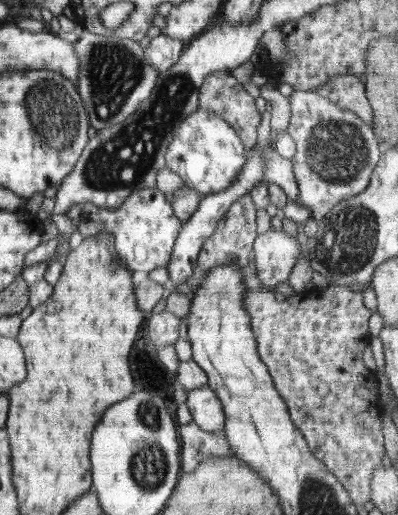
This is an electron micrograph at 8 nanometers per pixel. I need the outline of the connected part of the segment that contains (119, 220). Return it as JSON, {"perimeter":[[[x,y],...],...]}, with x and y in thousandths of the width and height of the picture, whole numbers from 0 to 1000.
{"perimeter":[[[394,361],[337,369],[289,410],[231,404],[219,408],[219,419],[241,425],[259,449],[286,458],[294,493],[327,524],[367,530],[427,513],[442,462],[462,433],[437,416],[430,390]]]}

